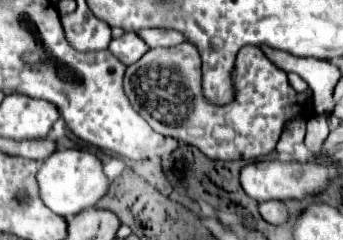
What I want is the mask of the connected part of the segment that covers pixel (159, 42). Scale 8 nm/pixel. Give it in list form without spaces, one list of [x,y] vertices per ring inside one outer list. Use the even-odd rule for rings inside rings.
[[[142,29],[138,35],[150,45],[150,47],[174,47],[178,43],[184,43],[184,35],[174,29]]]

